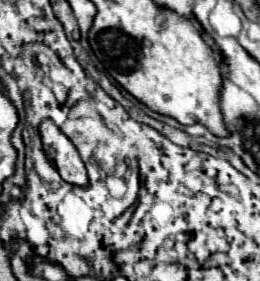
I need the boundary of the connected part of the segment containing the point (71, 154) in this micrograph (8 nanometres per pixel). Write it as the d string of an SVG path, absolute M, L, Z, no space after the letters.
M44 120L40 124L40 134L42 134L46 156L54 162L60 176L68 184L86 188L88 186L86 168L78 156L78 150L74 148L74 144L56 128L56 124L52 120Z

